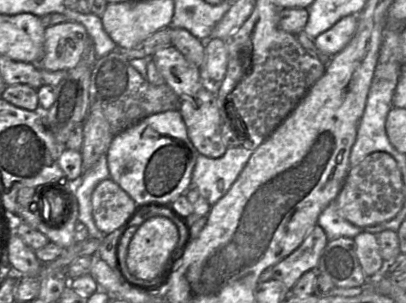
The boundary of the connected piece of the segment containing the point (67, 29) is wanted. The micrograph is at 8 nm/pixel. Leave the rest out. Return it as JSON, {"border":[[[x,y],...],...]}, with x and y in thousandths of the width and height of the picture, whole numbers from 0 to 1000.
{"border":[[[163,69],[111,92],[108,178],[91,221],[118,231],[172,231],[202,188],[217,109],[204,83]]]}

